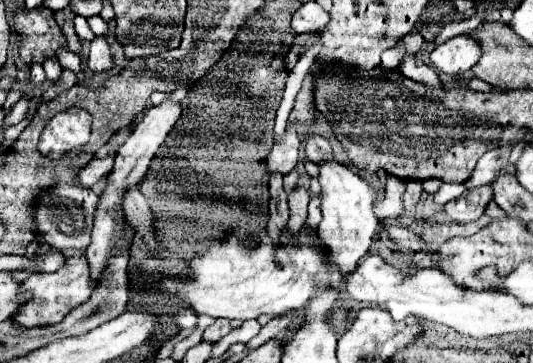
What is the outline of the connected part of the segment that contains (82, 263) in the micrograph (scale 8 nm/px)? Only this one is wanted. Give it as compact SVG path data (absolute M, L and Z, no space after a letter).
M71 256L65 258L63 266L57 272L35 272L23 282L23 290L29 294L27 300L21 304L21 312L17 320L25 326L39 326L39 324L57 324L61 322L75 306L89 300L95 288L95 280L89 272L87 256Z

